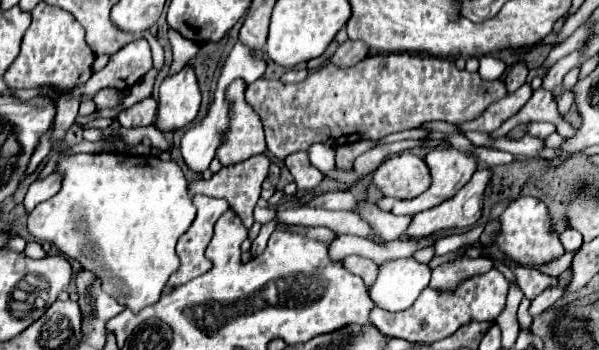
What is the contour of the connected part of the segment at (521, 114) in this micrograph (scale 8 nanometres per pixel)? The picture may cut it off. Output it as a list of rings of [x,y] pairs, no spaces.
[[[539,87],[533,91],[530,100],[521,110],[504,122],[496,131],[490,133],[494,139],[503,137],[515,126],[532,121],[551,122],[556,127],[556,132],[565,138],[573,137],[576,130],[560,116],[557,104],[551,92]]]

